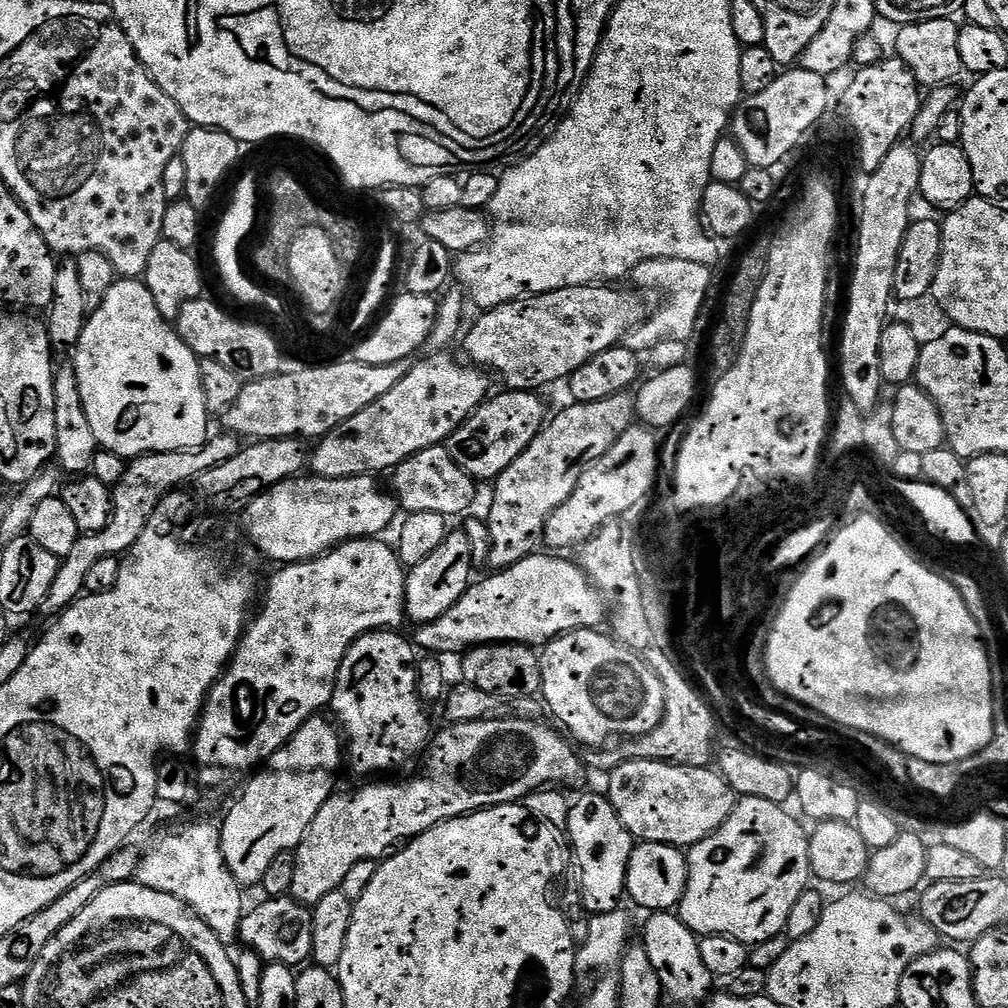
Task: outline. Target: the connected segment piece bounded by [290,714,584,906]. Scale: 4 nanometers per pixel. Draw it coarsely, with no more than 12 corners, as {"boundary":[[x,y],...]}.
{"boundary":[[453,723],[420,776],[332,795],[294,850],[315,906],[442,822],[578,783],[551,723]]}

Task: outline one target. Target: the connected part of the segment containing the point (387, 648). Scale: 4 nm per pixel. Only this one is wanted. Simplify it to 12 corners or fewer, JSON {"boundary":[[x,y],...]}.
{"boundary":[[367,632],[331,711],[356,776],[404,768],[433,739],[418,652]]}

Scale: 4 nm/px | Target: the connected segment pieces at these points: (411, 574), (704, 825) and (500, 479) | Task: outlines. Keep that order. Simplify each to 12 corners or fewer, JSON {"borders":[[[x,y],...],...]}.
{"borders":[[[463,530],[404,582],[407,619],[442,618],[473,579]],[[611,769],[606,795],[640,842],[702,842],[738,799],[719,771]],[[628,392],[569,403],[496,477],[488,564],[513,568],[633,427]]]}

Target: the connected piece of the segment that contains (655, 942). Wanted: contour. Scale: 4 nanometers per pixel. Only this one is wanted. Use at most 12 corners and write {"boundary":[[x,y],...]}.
{"boundary":[[675,911],[653,912],[642,947],[667,999],[713,995],[700,937]]}

